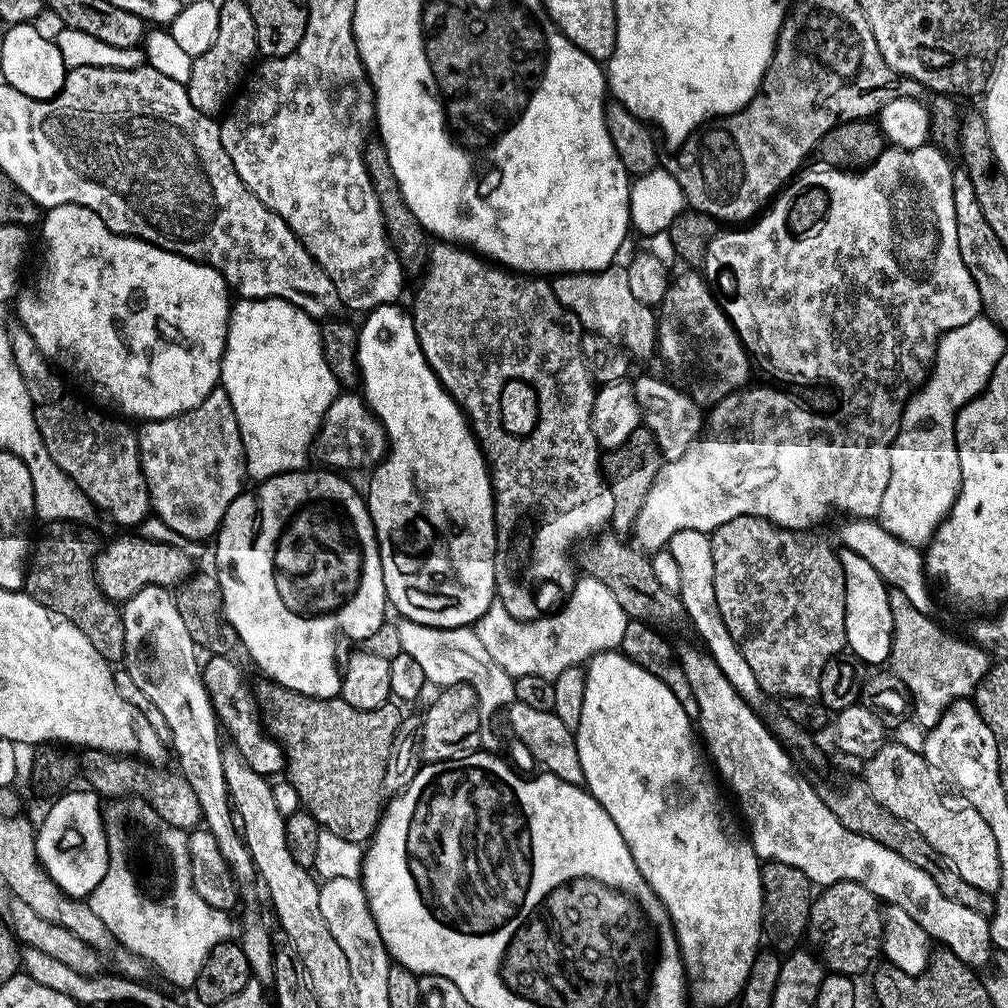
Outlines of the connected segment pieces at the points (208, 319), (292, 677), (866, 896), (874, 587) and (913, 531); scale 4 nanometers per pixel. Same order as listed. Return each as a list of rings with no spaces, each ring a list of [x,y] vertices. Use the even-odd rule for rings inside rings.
[[[63,204],[47,209],[43,213],[42,223],[38,231],[44,239],[44,261],[40,264],[40,273],[32,281],[25,283],[15,297],[16,316],[19,327],[24,328],[34,338],[38,350],[45,360],[51,362],[61,373],[73,376],[84,388],[93,388],[100,396],[105,396],[116,408],[125,412],[123,415],[137,416],[137,421],[165,420],[183,412],[194,410],[220,383],[220,363],[224,357],[226,334],[228,333],[228,316],[232,313],[230,289],[218,270],[208,264],[200,264],[197,260],[187,260],[173,252],[162,250],[158,246],[148,244],[144,240],[137,240],[134,236],[119,236],[111,232],[86,206],[77,204]]]
[[[297,470],[284,472],[280,476],[272,476],[268,480],[261,480],[255,485],[256,493],[245,490],[240,497],[226,510],[220,531],[214,537],[216,543],[216,568],[214,575],[216,581],[222,586],[222,602],[224,603],[224,617],[230,626],[234,626],[236,638],[241,649],[248,651],[248,656],[261,668],[267,679],[275,684],[281,684],[303,696],[317,696],[320,700],[331,700],[340,695],[341,669],[336,668],[336,636],[349,636],[350,639],[359,641],[365,636],[374,634],[378,626],[386,622],[384,611],[389,611],[390,605],[386,586],[382,582],[382,558],[380,547],[376,541],[376,531],[368,513],[365,497],[348,480],[343,480],[341,473],[336,470],[320,470],[324,472],[308,472]]]
[[[849,880],[829,884],[821,892],[824,893],[821,896],[819,893],[813,899],[812,909],[808,915],[807,943],[809,940],[813,944],[811,947],[818,953],[819,959],[829,973],[859,978],[882,956],[884,946],[882,901],[870,890],[866,890],[866,886]]]
[[[843,547],[837,551],[837,556],[839,561],[842,562],[842,570],[843,577],[846,578],[847,586],[846,586],[846,646],[849,650],[849,653],[857,660],[860,661],[863,665],[867,664],[876,664],[872,666],[880,666],[884,663],[887,663],[889,652],[892,649],[892,640],[893,640],[893,611],[890,610],[890,602],[889,602],[889,594],[890,589],[888,585],[885,583],[880,574],[878,574],[878,570],[874,568],[874,566],[870,565],[870,562],[866,560],[866,558],[862,558],[861,555],[858,555],[856,551],[851,551],[849,548]]]
[[[981,314],[966,322],[966,326],[958,326],[944,333],[936,343],[936,357],[932,359],[932,370],[927,380],[913,392],[905,404],[904,413],[900,415],[900,429],[890,450],[890,483],[886,485],[878,522],[886,531],[894,534],[894,538],[923,549],[932,541],[936,527],[948,517],[948,511],[954,506],[960,489],[956,413],[984,391],[989,378],[994,374],[994,366],[998,366],[998,358],[1002,358],[1006,351],[1004,340],[1004,331],[993,320]]]

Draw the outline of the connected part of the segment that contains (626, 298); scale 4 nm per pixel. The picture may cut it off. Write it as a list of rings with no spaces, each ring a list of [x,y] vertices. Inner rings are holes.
[[[624,266],[604,268],[601,272],[565,272],[550,280],[558,302],[579,318],[587,331],[615,340],[629,357],[648,356],[657,351],[658,316],[649,305],[638,302],[630,290],[628,269]]]

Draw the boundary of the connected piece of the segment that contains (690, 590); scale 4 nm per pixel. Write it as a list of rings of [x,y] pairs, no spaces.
[[[678,530],[678,534],[670,538],[666,550],[674,554],[674,562],[678,562],[678,571],[682,578],[678,595],[686,613],[687,623],[692,623],[696,627],[697,634],[700,635],[699,643],[708,644],[704,645],[708,655],[722,670],[722,674],[726,674],[726,678],[732,683],[734,690],[738,690],[740,697],[753,708],[763,709],[766,697],[758,686],[758,678],[754,678],[746,658],[742,658],[742,650],[738,650],[734,638],[730,638],[730,630],[726,630],[726,622],[722,622],[722,614],[718,610],[718,598],[714,598],[714,558],[711,535],[698,530]]]

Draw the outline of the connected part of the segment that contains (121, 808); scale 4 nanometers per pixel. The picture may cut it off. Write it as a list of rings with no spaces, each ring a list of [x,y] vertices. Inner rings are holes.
[[[116,798],[109,804],[112,805],[103,809],[104,829],[108,835],[108,869],[102,882],[98,882],[98,886],[92,891],[96,900],[87,897],[86,903],[90,907],[96,904],[94,914],[102,918],[102,922],[110,930],[110,934],[114,934],[119,944],[141,956],[155,971],[157,968],[170,983],[191,989],[210,950],[231,937],[228,936],[232,932],[232,924],[228,921],[229,913],[214,910],[210,902],[202,902],[202,898],[198,898],[192,881],[188,832],[185,829],[170,826],[160,817],[160,812],[154,810],[152,804],[139,798]],[[133,838],[142,840],[142,850],[144,842],[154,842],[154,846],[170,846],[174,850],[172,854],[178,868],[174,898],[162,904],[152,904],[150,910],[146,910],[146,902],[136,902],[136,896],[140,896],[142,900],[142,894],[144,900],[148,900],[148,892],[144,890],[136,894],[128,876],[130,866],[122,862],[122,856],[128,850],[128,842]],[[146,914],[150,914],[150,918],[146,918]]]

